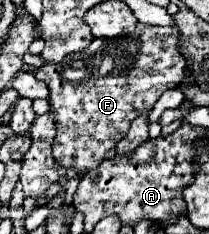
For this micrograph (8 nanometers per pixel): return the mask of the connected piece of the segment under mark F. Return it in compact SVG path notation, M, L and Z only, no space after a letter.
M138 23L136 31L132 35L122 35L112 41L94 39L86 51L68 55L62 63L48 63L36 69L36 79L42 79L50 89L50 109L56 125L56 139L52 145L52 157L58 167L72 169L76 173L88 173L98 169L98 165L104 161L106 153L116 147L116 143L128 133L130 121L138 115L150 113L154 103L160 99L160 95L168 89L174 89L184 79L184 67L186 59L180 53L180 31L178 27L160 27L152 29L154 25L142 25Z

